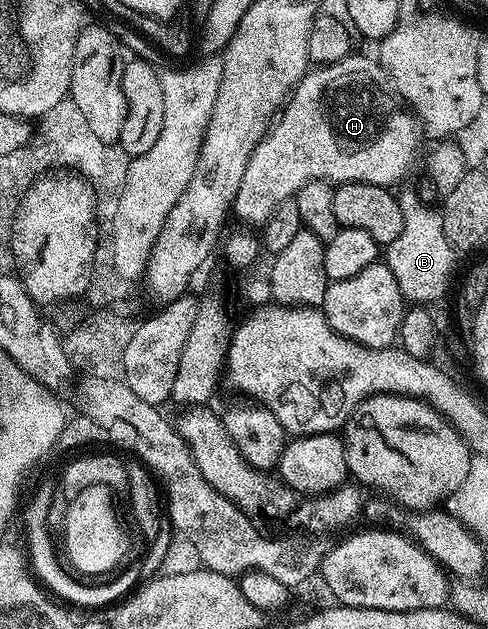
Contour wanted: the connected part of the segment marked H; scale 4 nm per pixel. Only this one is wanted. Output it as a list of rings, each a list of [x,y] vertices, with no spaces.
[[[352,52],[336,64],[311,69],[294,87],[266,134],[256,144],[248,168],[244,168],[244,180],[240,180],[240,188],[232,203],[233,213],[238,213],[246,222],[264,224],[276,204],[293,198],[309,182],[363,182],[393,187],[393,182],[400,181],[409,172],[421,138],[424,134],[417,117],[392,89],[381,61],[374,59],[373,62]]]

